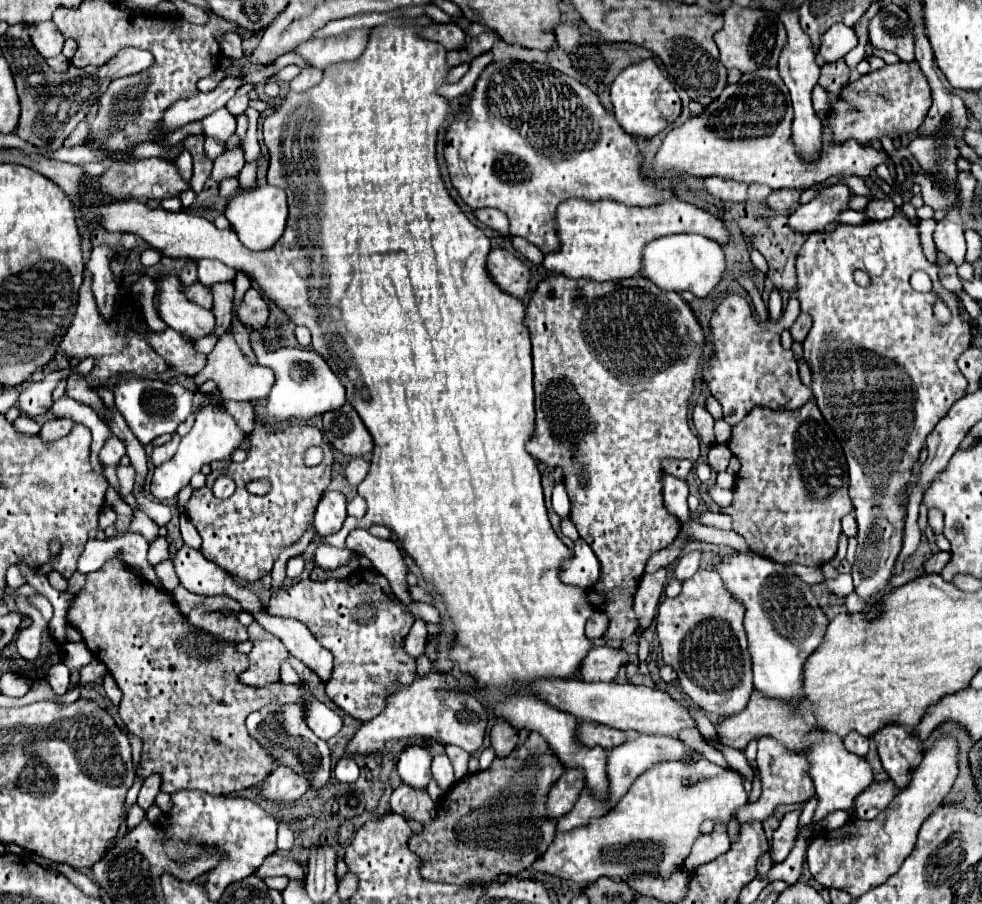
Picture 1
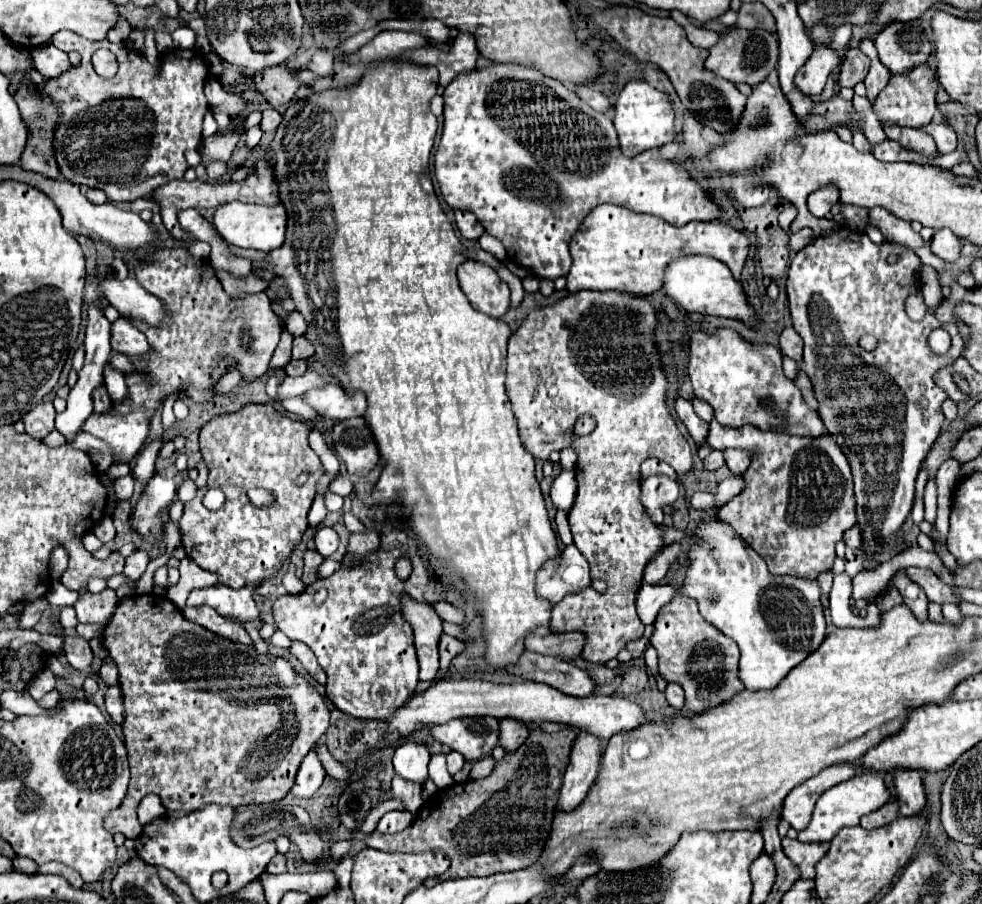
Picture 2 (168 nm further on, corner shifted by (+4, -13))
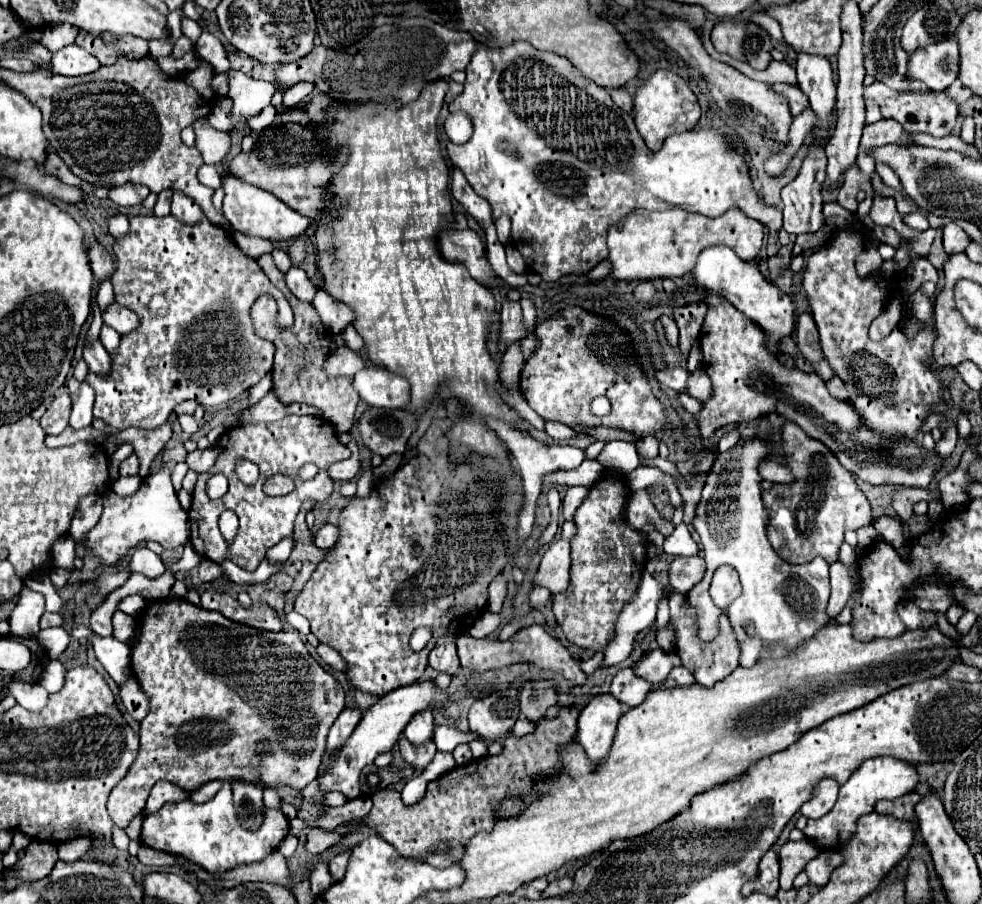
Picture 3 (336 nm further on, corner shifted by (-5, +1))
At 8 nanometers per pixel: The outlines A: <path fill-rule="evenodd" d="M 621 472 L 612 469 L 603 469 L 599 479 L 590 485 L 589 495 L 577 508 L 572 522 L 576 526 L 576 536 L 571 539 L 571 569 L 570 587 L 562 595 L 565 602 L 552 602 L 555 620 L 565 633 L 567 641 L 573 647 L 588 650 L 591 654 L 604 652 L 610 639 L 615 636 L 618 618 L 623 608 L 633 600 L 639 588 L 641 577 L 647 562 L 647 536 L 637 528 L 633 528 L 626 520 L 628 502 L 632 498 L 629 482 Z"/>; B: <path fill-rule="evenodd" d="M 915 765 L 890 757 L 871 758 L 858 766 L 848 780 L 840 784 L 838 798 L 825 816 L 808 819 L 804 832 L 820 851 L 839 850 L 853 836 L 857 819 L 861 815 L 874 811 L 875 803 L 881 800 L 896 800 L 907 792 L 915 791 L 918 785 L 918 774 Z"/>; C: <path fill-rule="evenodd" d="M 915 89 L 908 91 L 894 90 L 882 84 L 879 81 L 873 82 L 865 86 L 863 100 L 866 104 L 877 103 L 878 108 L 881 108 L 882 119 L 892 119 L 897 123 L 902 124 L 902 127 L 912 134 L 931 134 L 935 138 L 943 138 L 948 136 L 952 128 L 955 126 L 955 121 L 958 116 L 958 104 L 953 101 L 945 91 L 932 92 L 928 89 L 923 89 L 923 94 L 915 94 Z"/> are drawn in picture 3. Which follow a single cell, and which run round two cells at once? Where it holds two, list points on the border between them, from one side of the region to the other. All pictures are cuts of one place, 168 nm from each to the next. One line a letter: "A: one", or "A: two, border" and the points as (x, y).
A: one
B: one
C: one

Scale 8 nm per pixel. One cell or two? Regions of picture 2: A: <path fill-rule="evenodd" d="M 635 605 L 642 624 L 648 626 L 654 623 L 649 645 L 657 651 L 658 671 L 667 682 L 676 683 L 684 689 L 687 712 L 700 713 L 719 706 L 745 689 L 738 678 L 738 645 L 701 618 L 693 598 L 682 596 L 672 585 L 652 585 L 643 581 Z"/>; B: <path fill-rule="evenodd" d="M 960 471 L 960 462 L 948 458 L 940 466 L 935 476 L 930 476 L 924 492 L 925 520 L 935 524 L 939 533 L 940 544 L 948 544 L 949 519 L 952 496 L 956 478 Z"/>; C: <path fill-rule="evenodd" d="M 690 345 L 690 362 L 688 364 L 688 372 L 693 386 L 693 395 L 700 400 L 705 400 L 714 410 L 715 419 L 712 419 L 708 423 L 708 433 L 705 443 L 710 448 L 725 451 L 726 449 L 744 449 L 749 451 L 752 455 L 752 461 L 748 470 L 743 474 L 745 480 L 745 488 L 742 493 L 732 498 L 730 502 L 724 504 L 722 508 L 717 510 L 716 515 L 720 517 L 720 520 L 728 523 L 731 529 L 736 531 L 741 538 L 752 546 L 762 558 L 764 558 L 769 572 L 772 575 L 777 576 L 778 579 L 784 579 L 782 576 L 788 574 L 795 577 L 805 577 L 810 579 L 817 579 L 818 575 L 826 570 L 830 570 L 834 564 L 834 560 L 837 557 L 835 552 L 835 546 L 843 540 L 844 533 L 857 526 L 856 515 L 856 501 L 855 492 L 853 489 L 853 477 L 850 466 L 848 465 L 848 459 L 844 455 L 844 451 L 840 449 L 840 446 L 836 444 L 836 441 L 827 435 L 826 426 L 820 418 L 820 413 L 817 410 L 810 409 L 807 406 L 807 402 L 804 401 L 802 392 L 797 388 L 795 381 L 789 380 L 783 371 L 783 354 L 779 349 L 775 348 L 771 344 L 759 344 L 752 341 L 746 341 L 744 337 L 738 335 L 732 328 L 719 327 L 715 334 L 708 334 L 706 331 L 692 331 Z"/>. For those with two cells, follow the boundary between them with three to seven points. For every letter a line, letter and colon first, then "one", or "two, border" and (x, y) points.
A: two, border (677, 591), (671, 600), (658, 612), (654, 622)
B: two, border (936, 475), (936, 499), (935, 523)
C: two, border (714, 419), (727, 427), (738, 428), (750, 424), (789, 435), (826, 435)

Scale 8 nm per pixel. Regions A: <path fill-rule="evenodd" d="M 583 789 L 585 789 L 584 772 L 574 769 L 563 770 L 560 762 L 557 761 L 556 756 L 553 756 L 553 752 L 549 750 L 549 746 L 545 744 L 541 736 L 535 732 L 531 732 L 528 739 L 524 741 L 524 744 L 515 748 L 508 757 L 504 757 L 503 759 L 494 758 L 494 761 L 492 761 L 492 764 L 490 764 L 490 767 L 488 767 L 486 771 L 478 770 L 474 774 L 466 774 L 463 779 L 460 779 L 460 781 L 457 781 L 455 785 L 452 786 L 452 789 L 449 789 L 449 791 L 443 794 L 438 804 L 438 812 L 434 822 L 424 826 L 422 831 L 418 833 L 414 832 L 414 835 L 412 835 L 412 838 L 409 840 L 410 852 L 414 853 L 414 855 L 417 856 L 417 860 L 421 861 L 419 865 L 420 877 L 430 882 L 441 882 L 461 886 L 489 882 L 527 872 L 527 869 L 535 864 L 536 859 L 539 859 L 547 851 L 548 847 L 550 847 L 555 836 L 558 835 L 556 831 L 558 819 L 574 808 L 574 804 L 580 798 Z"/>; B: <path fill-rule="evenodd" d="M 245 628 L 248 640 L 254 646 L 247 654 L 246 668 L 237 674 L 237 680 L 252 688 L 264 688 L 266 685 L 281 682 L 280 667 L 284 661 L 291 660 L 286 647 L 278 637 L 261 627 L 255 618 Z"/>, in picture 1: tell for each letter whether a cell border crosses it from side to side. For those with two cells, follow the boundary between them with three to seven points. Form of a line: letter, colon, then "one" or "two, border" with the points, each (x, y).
A: two, border (565, 772), (550, 786), (546, 795), (546, 817), (556, 822)
B: one

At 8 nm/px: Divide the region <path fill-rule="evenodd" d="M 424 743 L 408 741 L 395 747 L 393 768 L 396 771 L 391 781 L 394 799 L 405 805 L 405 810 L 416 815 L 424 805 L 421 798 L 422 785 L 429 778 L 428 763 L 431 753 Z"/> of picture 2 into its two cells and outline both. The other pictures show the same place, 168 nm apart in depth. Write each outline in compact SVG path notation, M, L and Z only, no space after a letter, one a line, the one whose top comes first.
M408 741L395 747L393 768L405 780L423 785L429 778L428 763L431 753L424 743Z
M395 774L394 779L391 781L391 792L394 799L400 800L405 805L405 810L416 815L420 807L424 805L424 800L421 798L422 785L418 782L411 782L401 778L399 774Z

